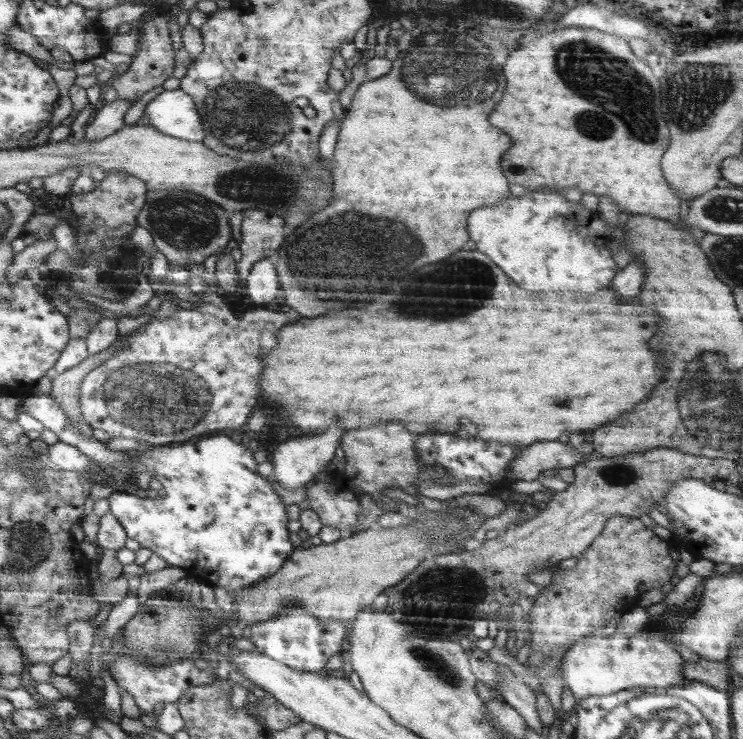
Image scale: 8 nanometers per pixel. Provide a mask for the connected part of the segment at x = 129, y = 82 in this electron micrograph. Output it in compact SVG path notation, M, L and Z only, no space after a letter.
M165 17L148 18L141 26L140 32L142 38L129 70L111 82L117 90L119 98L132 100L134 105L142 96L148 94L148 90L164 86L166 80L175 76L175 70L179 62L177 60L179 50L174 48L170 26L168 26L168 20Z

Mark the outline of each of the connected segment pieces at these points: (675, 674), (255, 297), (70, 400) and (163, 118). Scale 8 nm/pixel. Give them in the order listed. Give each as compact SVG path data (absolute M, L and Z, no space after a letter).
M602 629L572 644L563 656L561 676L565 688L569 688L579 703L590 696L612 695L632 688L669 688L683 686L687 681L683 674L684 659L663 637L648 638L648 633L626 635L616 632L605 635Z
M266 258L260 260L251 269L251 274L245 280L245 294L254 304L275 306L279 304L281 285L275 270L274 259Z
M134 330L129 336L120 336L108 349L94 356L89 356L78 367L71 368L71 370L64 372L63 375L59 374L53 380L51 395L58 399L64 408L66 408L70 419L87 422L81 408L81 388L84 379L90 372L108 361L110 357L116 355L116 353L120 353L120 349L124 345L132 343L131 336L133 334L137 334L137 330Z
M179 88L160 94L146 108L150 124L160 131L191 141L207 139L203 115L192 93Z

